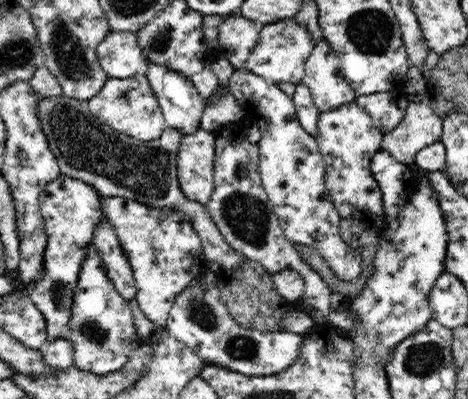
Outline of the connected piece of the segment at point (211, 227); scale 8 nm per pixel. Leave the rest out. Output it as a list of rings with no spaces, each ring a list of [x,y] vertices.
[[[65,95],[39,98],[36,108],[36,116],[49,141],[50,150],[57,159],[61,175],[71,176],[71,178],[87,182],[88,185],[93,185],[104,198],[123,197],[159,209],[171,208],[171,210],[180,211],[184,217],[188,218],[192,227],[199,234],[208,266],[214,270],[237,271],[243,265],[245,258],[225,241],[221,230],[213,222],[206,205],[192,201],[183,194],[182,185],[179,183],[177,159],[179,145],[184,136],[179,132],[179,129],[167,127],[159,139],[145,142],[115,132],[113,128],[98,122],[93,112],[89,110],[86,101],[79,101]]]

